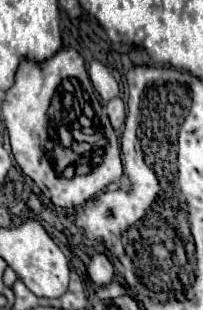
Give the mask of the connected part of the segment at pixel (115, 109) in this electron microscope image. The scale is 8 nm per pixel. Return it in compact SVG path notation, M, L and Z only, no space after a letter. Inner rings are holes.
M120 97L110 99L108 105L106 105L106 111L108 111L108 119L110 119L112 127L114 127L116 131L120 131L122 125L124 125L124 117L126 117L126 111L124 111L124 103L122 103L122 99L120 99Z

